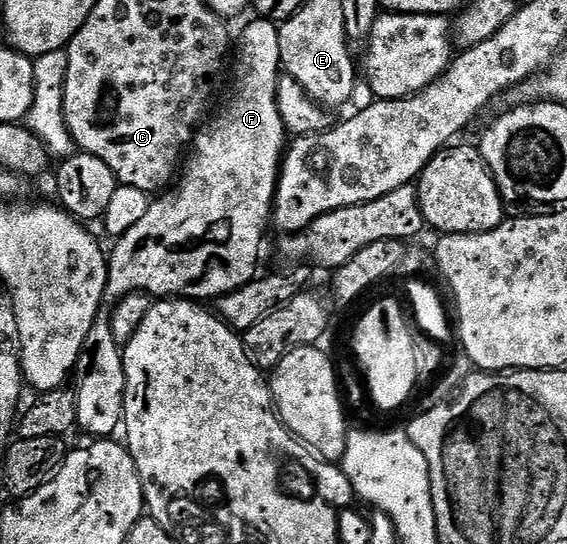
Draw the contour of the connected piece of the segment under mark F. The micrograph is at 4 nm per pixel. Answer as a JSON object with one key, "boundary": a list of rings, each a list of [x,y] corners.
{"boundary":[[[255,17],[253,21],[243,28],[242,39],[239,42],[237,39],[236,42],[238,63],[235,66],[233,63],[232,66],[235,94],[231,96],[230,103],[219,112],[218,118],[211,117],[194,135],[192,149],[184,162],[184,173],[177,179],[176,185],[161,196],[155,197],[145,215],[123,235],[118,236],[113,243],[114,251],[109,251],[110,271],[102,297],[103,306],[98,310],[92,324],[92,332],[88,332],[88,337],[84,339],[84,348],[80,352],[76,367],[77,429],[86,434],[94,434],[90,436],[95,439],[105,439],[113,435],[110,433],[117,426],[119,429],[123,425],[126,377],[124,364],[119,357],[120,346],[115,342],[110,327],[111,308],[124,300],[124,296],[139,292],[157,296],[162,300],[217,300],[222,295],[248,285],[256,278],[254,269],[258,266],[258,253],[262,250],[262,233],[266,230],[266,222],[268,226],[272,218],[278,173],[282,170],[284,151],[288,146],[288,131],[276,104],[278,80],[282,70],[278,26],[268,18]]]}

